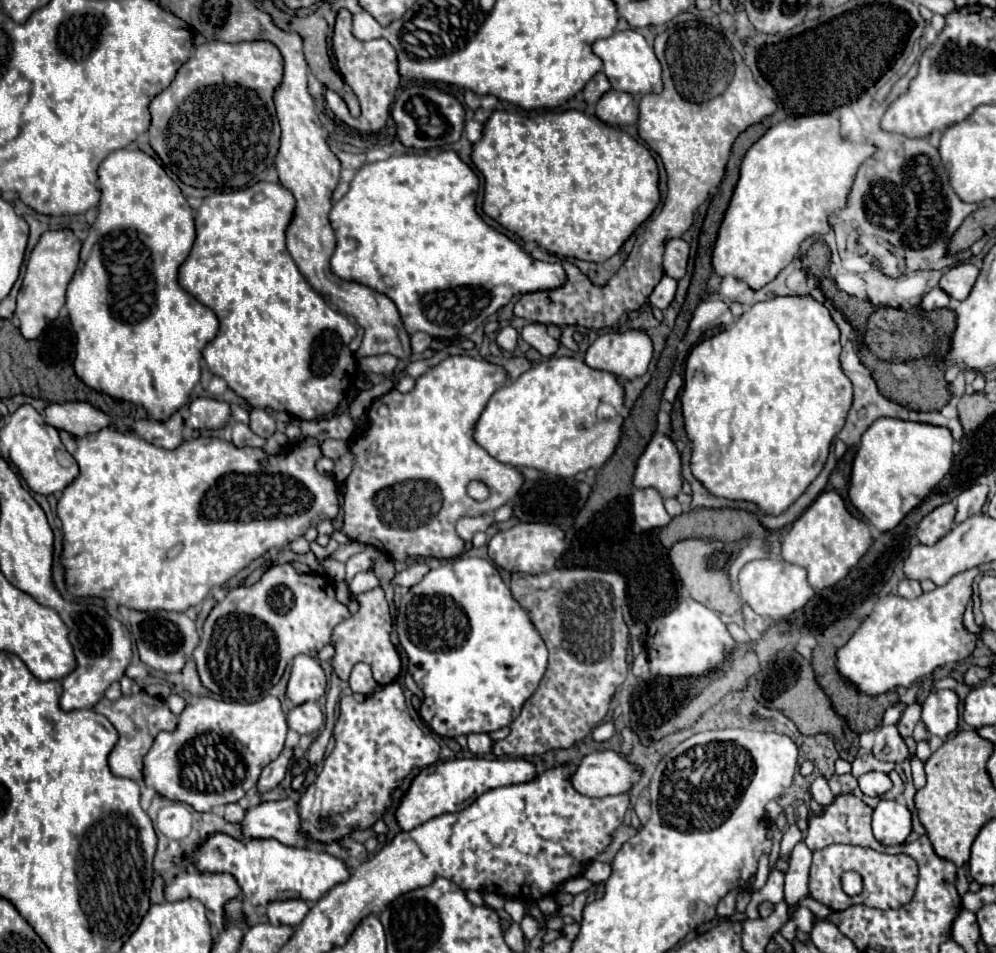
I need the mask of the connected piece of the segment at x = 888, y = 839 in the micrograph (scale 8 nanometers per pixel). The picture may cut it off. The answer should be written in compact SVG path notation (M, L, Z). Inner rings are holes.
M882 798L872 814L872 830L884 846L902 844L912 832L912 814L904 804Z

